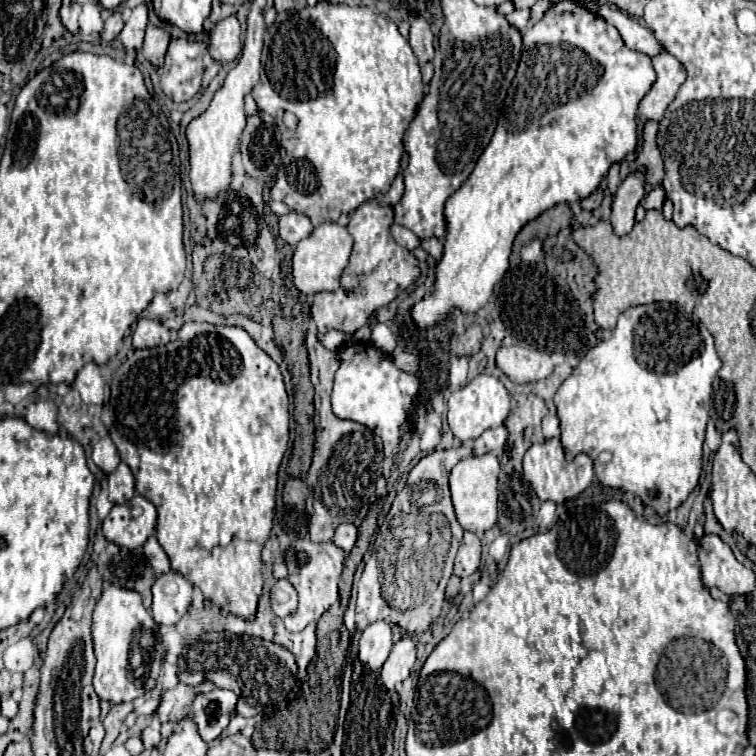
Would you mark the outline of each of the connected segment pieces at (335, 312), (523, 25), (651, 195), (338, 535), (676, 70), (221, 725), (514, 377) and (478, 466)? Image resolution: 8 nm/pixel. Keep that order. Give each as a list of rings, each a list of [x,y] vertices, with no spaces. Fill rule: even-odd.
[[[366,202],[356,208],[348,222],[348,232],[354,238],[354,250],[350,262],[342,274],[340,288],[332,294],[316,294],[312,302],[312,318],[320,334],[328,330],[340,330],[352,334],[366,324],[370,312],[390,304],[404,288],[408,288],[420,274],[418,260],[390,236],[392,208],[384,208],[378,202]]]
[[[514,10],[510,14],[506,14],[508,24],[514,24],[514,28],[518,28],[518,32],[526,32],[528,28],[528,20],[530,20],[530,10]]]
[[[662,184],[656,186],[654,190],[650,190],[650,192],[644,196],[644,200],[642,200],[642,206],[644,206],[646,210],[650,210],[650,208],[660,210],[662,204],[664,204],[664,186],[662,186]]]
[[[340,524],[336,528],[336,532],[334,532],[332,542],[338,548],[342,548],[344,552],[350,552],[354,548],[354,544],[356,544],[356,538],[358,538],[358,530],[356,530],[354,524]]]
[[[660,52],[652,58],[652,66],[656,70],[656,82],[652,84],[650,92],[640,100],[638,114],[646,120],[660,122],[668,104],[674,100],[678,88],[686,80],[684,66],[668,52]]]
[[[214,688],[208,694],[198,694],[192,704],[192,716],[198,726],[198,734],[204,742],[216,740],[228,726],[230,716],[236,708],[238,696],[230,690]]]
[[[522,346],[500,348],[496,354],[496,366],[516,384],[538,382],[554,370],[546,352]]]
[[[494,454],[462,458],[450,472],[450,494],[456,518],[464,530],[482,534],[490,530],[498,516],[498,472],[500,462]]]

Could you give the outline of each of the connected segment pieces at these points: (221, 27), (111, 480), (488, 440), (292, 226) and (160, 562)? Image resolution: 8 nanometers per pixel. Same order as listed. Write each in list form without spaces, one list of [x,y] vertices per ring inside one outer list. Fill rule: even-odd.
[[[228,16],[220,20],[214,30],[210,32],[210,42],[208,42],[208,52],[216,62],[232,62],[242,50],[242,40],[240,40],[240,24],[236,16]]]
[[[120,462],[118,468],[108,474],[108,498],[114,504],[124,504],[134,496],[134,476],[130,468]]]
[[[500,426],[500,428],[494,428],[494,430],[488,430],[488,432],[484,432],[484,436],[482,436],[480,440],[476,440],[476,444],[482,444],[484,448],[488,448],[488,450],[498,450],[498,448],[502,448],[504,444],[506,444],[506,438],[508,438],[508,430],[506,430],[506,426]]]
[[[290,212],[280,218],[280,238],[284,242],[288,242],[290,246],[296,246],[302,238],[310,236],[312,228],[314,226],[312,226],[310,218],[306,218],[304,214],[298,214],[298,212]]]
[[[150,536],[148,542],[144,544],[144,556],[150,562],[150,566],[156,570],[156,574],[170,572],[170,560],[168,560],[166,552],[162,550],[162,546],[158,544],[156,536]]]

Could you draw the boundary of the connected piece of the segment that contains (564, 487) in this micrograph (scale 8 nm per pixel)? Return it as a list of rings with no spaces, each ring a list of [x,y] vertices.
[[[550,438],[542,444],[532,444],[524,454],[524,480],[532,486],[536,496],[540,500],[552,500],[552,502],[564,502],[568,498],[578,496],[584,492],[592,480],[594,480],[594,464],[588,454],[578,454],[572,462],[564,458],[560,438]]]

